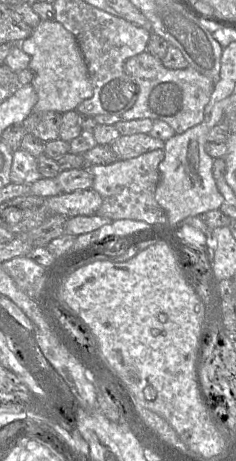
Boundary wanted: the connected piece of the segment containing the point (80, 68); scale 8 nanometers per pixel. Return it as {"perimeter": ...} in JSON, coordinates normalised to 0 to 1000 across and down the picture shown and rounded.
{"perimeter":[[[178,46],[136,65],[131,76],[81,93],[93,111],[127,124],[123,145],[140,156],[131,184],[161,219],[136,245],[242,243],[254,247],[322,239],[331,228],[390,210],[394,189],[373,150],[309,78],[242,46]]]}

